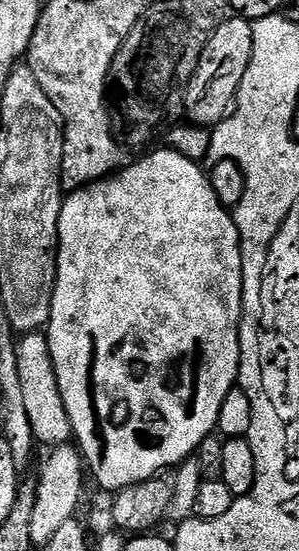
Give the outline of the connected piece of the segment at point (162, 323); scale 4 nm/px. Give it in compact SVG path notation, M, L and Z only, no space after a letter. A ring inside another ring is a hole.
M168 147L168 149L159 149L156 153L141 158L140 161L134 161L132 160L126 167L112 173L109 177L103 178L101 181L94 181L93 184L86 185L83 189L76 189L66 194L63 210L59 216L59 262L55 268L55 290L51 300L51 320L45 326L49 351L53 355L53 367L61 391L61 399L65 403L65 411L71 420L71 432L77 442L77 448L83 454L90 476L92 473L95 476L96 483L103 489L111 489L110 491L133 487L137 483L141 483L146 477L155 477L161 472L171 471L182 465L198 450L199 445L206 437L212 436L216 432L215 424L218 421L220 429L218 429L218 432L224 438L229 438L246 436L252 419L249 397L245 395L243 389L237 386L239 379L239 324L243 318L243 268L241 267L241 247L239 246L239 232L235 226L235 218L229 212L228 206L222 205L217 199L208 174L204 170L202 173L199 170L202 168L196 162L190 161L184 153Z

